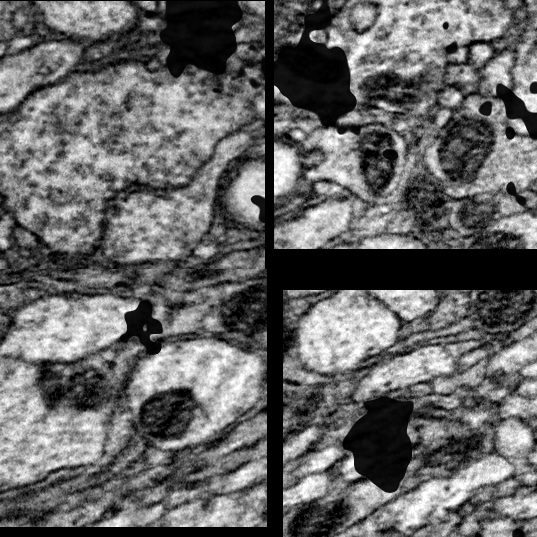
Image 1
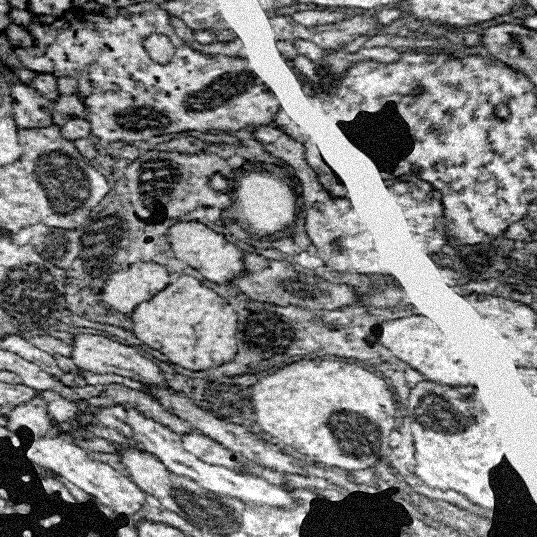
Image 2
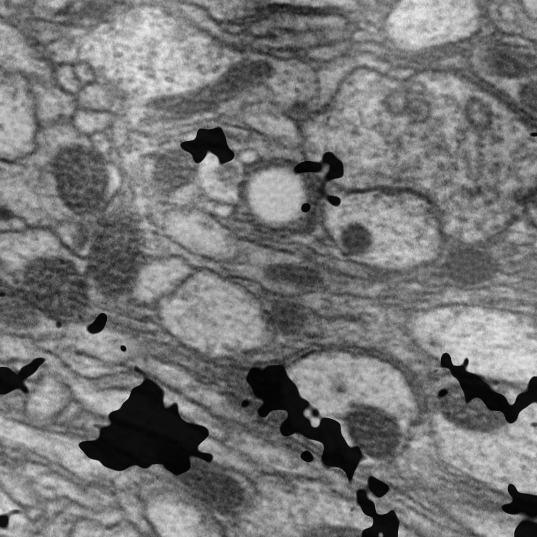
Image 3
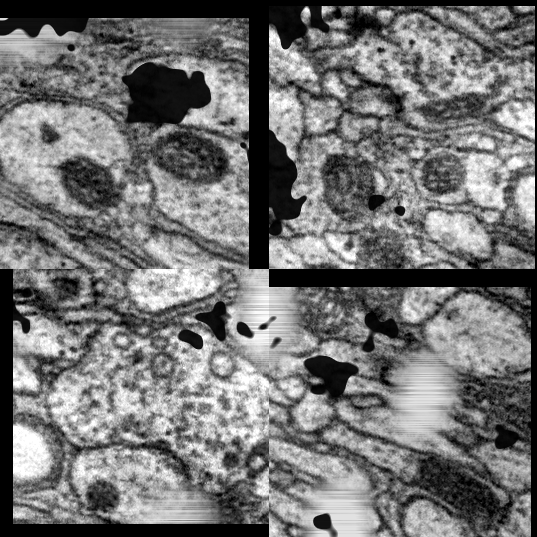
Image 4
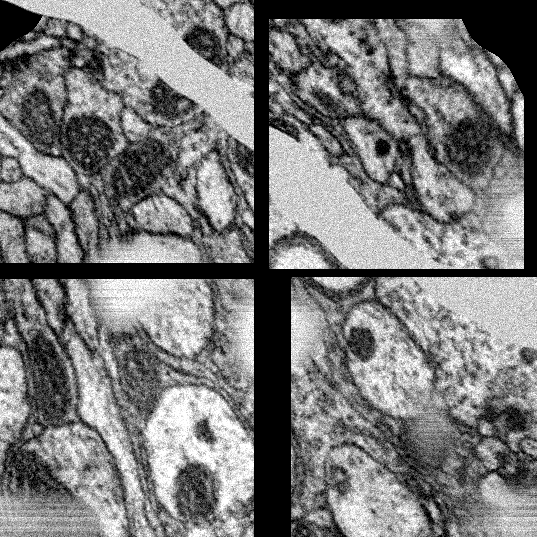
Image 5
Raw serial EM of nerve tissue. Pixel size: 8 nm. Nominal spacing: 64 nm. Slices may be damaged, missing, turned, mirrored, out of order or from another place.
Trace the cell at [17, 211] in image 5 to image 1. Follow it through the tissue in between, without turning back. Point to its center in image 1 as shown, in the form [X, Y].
[513, 439]

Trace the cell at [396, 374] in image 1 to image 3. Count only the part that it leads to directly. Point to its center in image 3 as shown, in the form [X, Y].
[108, 345]

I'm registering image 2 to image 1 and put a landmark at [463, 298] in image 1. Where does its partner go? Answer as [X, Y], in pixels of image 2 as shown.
[70, 288]

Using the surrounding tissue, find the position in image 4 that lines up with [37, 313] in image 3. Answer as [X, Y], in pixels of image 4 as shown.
[299, 331]

